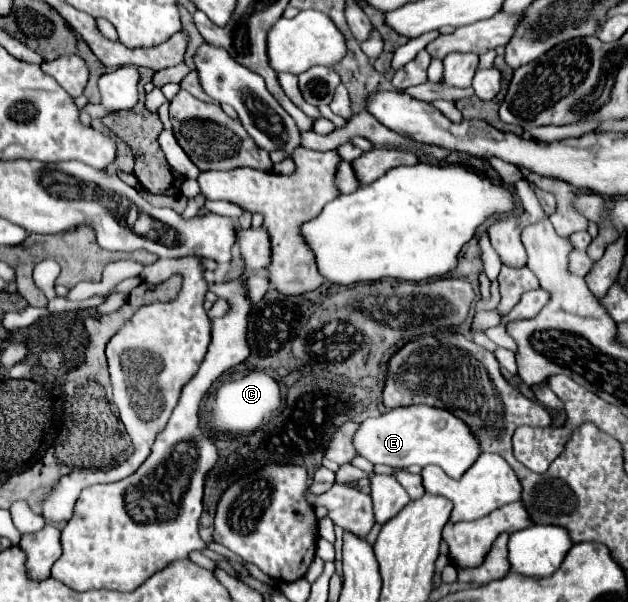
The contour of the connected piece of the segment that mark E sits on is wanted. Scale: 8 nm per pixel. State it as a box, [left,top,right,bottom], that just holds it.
[354,404,480,478]

